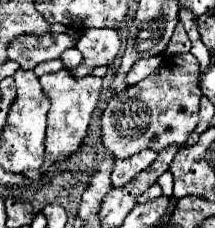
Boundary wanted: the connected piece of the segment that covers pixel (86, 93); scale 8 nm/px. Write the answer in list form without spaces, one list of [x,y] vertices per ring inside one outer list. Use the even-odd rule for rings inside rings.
[[[60,69],[58,73],[42,75],[40,85],[42,85],[44,95],[50,99],[48,129],[46,129],[46,141],[44,141],[46,159],[44,159],[44,165],[40,169],[30,169],[30,171],[24,173],[30,179],[38,179],[38,175],[46,173],[56,159],[62,159],[62,157],[74,153],[80,147],[80,143],[86,135],[86,129],[88,129],[88,123],[90,123],[90,115],[92,115],[92,111],[98,103],[98,93],[100,93],[100,87],[102,87],[102,79],[98,79],[98,77],[76,79],[76,77],[72,77],[72,73],[68,69]]]

